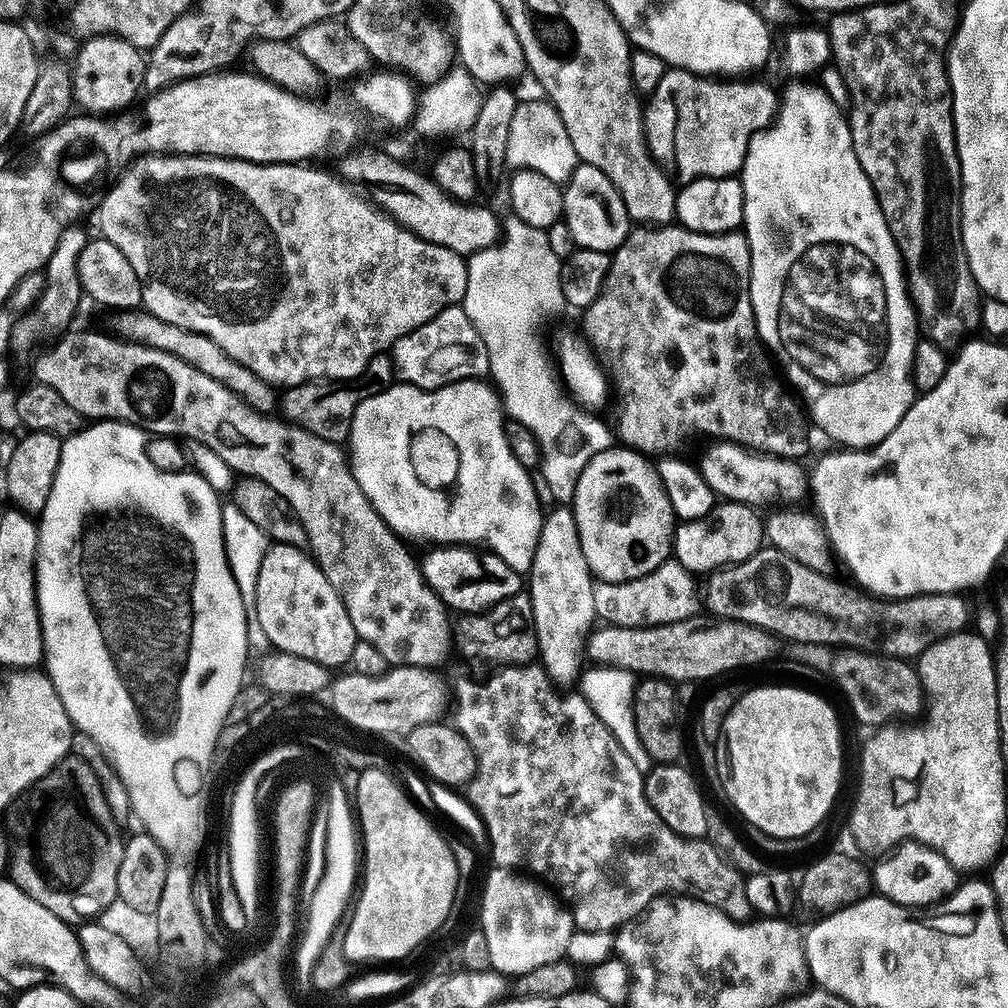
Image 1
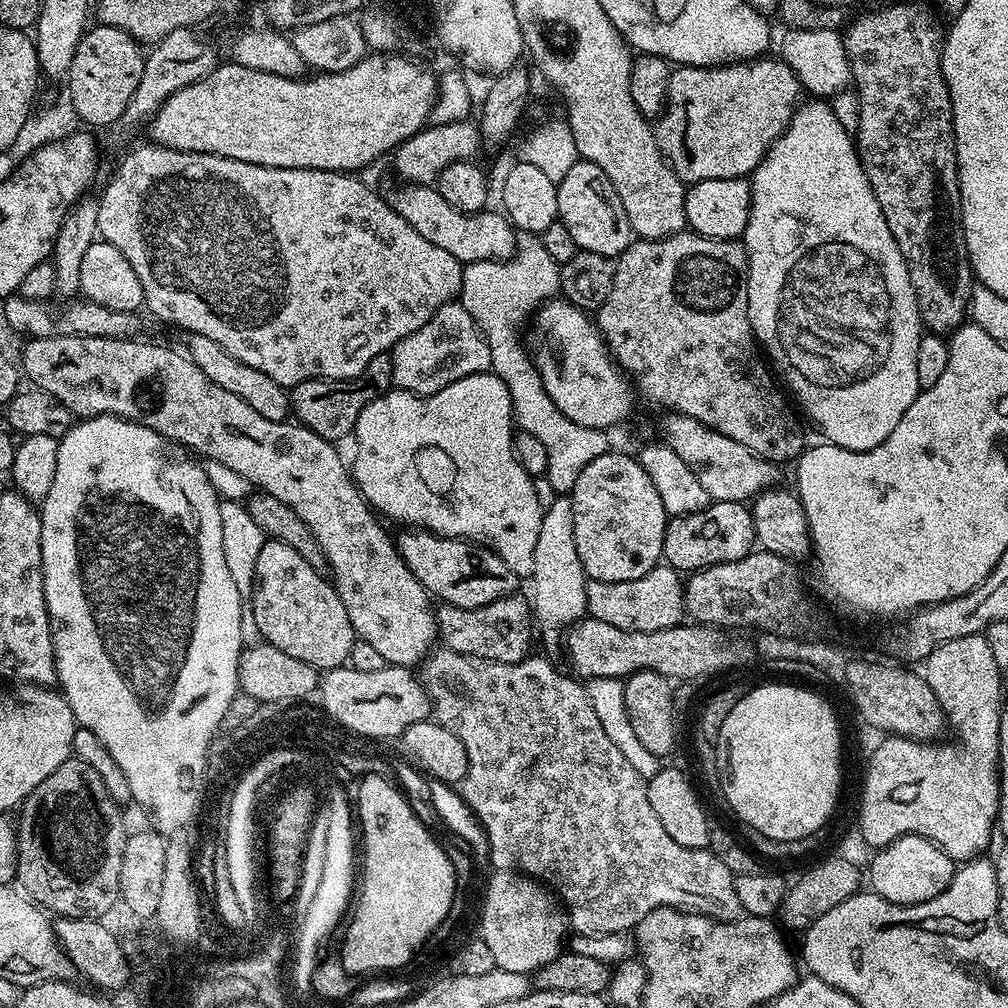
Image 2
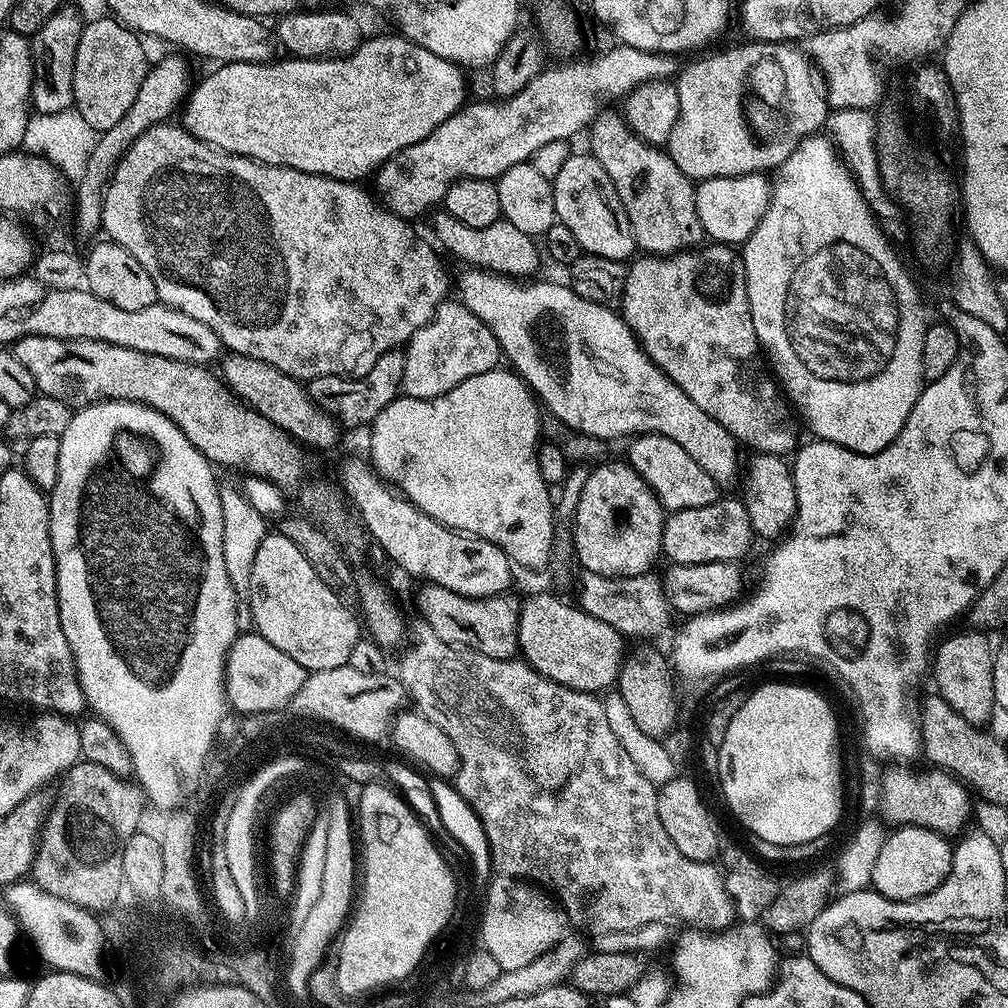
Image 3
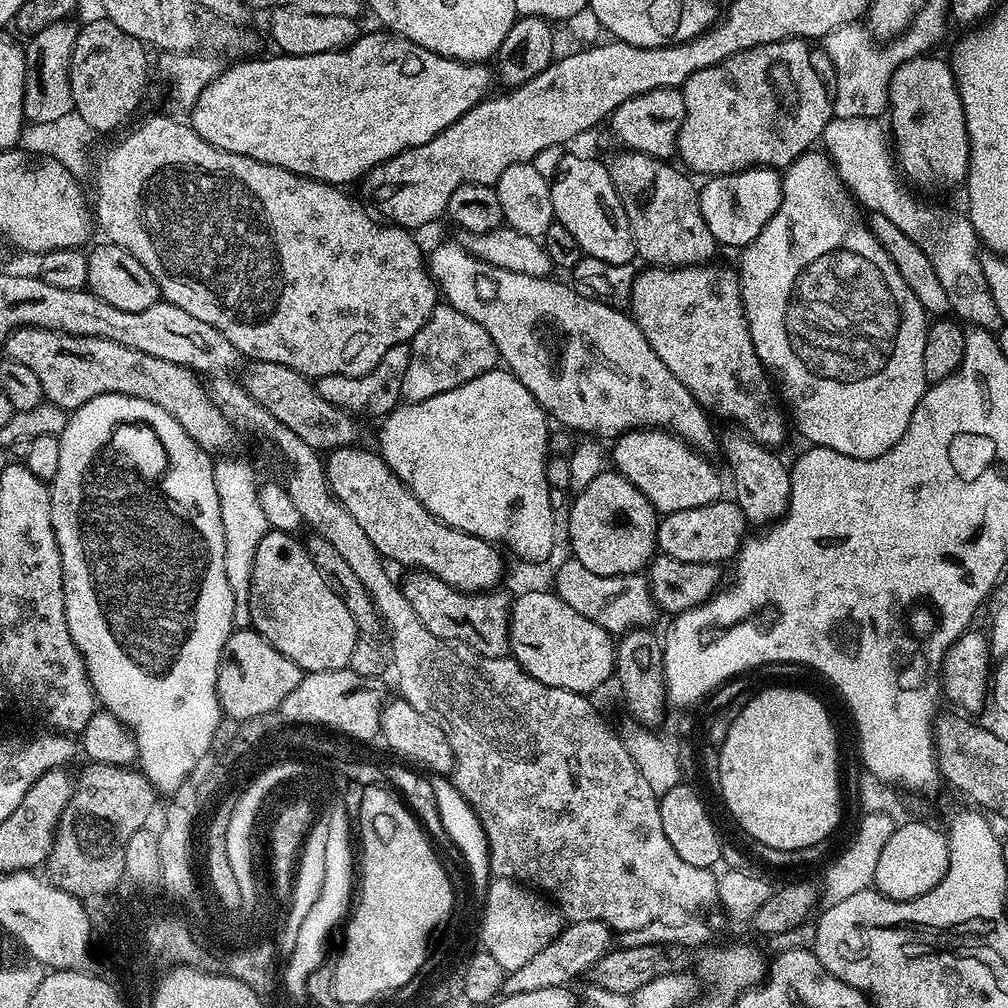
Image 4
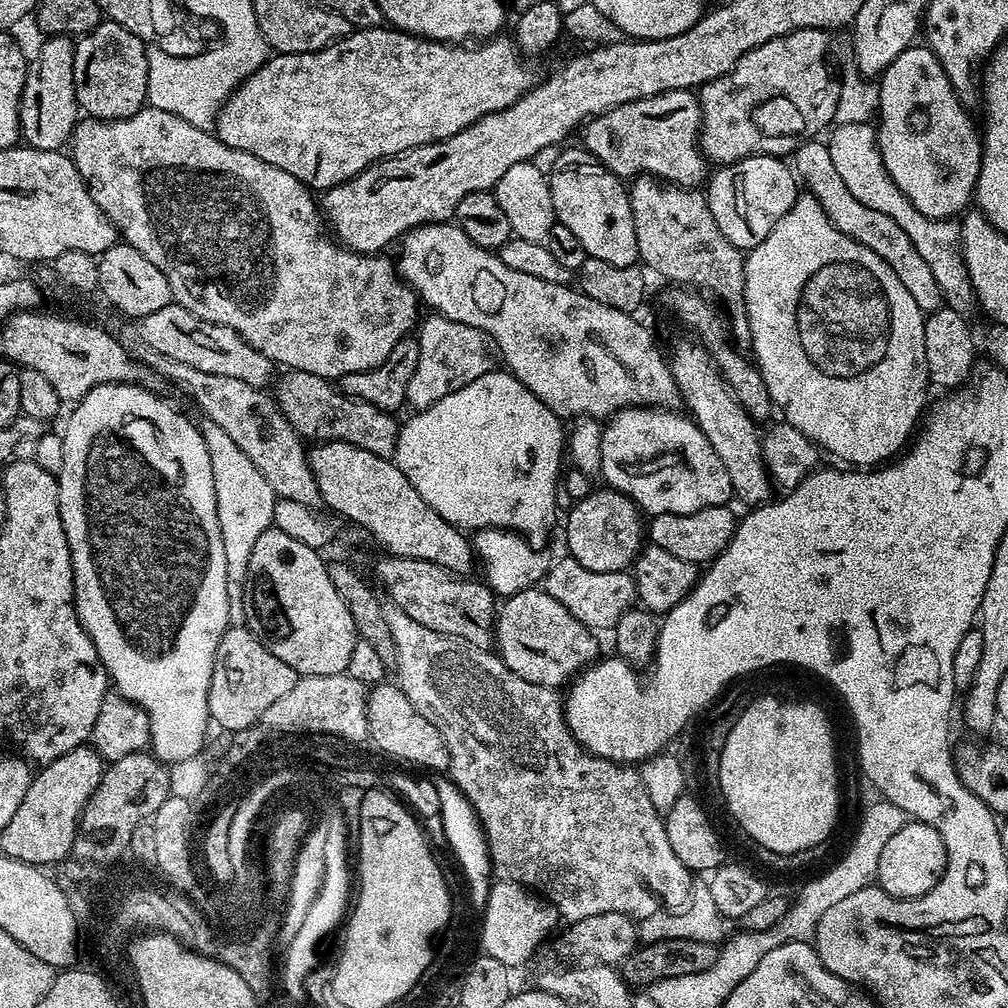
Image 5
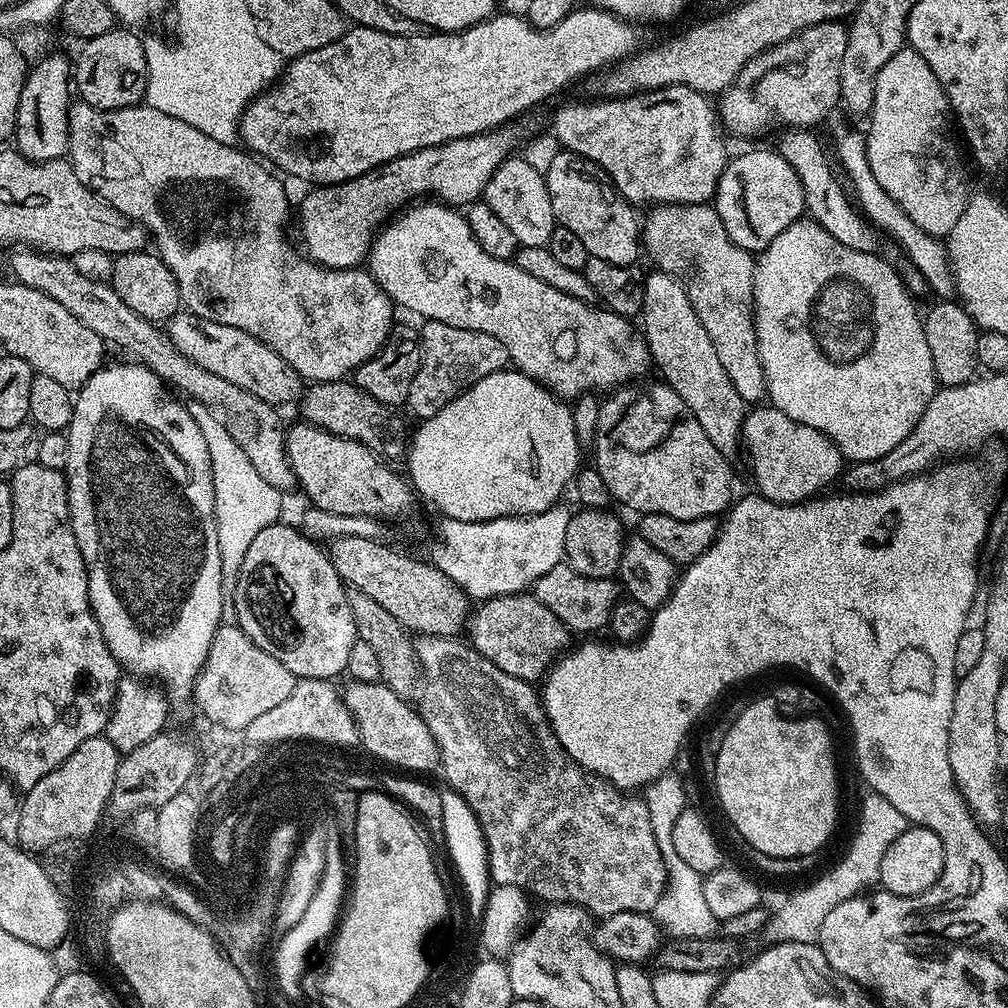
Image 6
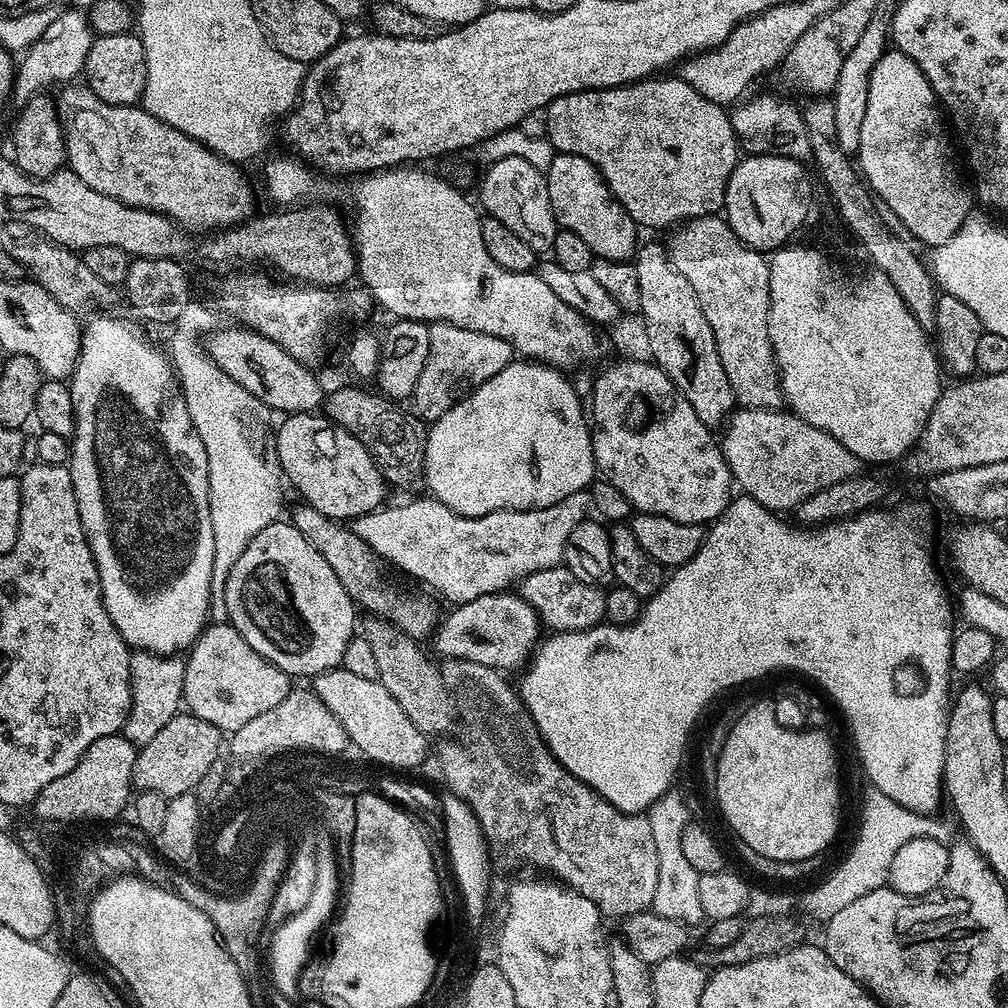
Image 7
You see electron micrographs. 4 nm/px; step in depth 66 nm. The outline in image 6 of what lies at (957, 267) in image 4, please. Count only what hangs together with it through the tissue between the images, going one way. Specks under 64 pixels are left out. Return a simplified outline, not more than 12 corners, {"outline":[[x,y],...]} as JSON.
{"outline":[[861,131],[836,142],[861,213],[893,235],[939,299],[955,295],[947,247],[878,185]]}

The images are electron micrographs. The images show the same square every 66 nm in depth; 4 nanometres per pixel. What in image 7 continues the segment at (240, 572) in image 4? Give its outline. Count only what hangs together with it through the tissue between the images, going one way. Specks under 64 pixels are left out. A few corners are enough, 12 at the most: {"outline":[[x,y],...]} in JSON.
{"outline":[[189,302],[166,352],[206,450],[214,570],[226,578],[281,519],[262,406],[208,355],[218,321]]}

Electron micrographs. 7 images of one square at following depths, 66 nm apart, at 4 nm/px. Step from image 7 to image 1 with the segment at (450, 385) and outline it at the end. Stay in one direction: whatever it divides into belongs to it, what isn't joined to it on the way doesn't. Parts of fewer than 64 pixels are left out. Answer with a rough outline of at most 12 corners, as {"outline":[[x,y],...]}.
{"outline":[[463,307],[398,338],[405,384],[431,390],[488,376],[488,351]]}

